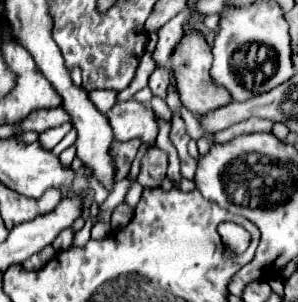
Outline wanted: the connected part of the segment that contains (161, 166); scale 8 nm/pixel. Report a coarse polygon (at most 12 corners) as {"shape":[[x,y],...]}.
{"shape":[[152,146],[136,180],[156,188],[166,178],[168,154]]}

